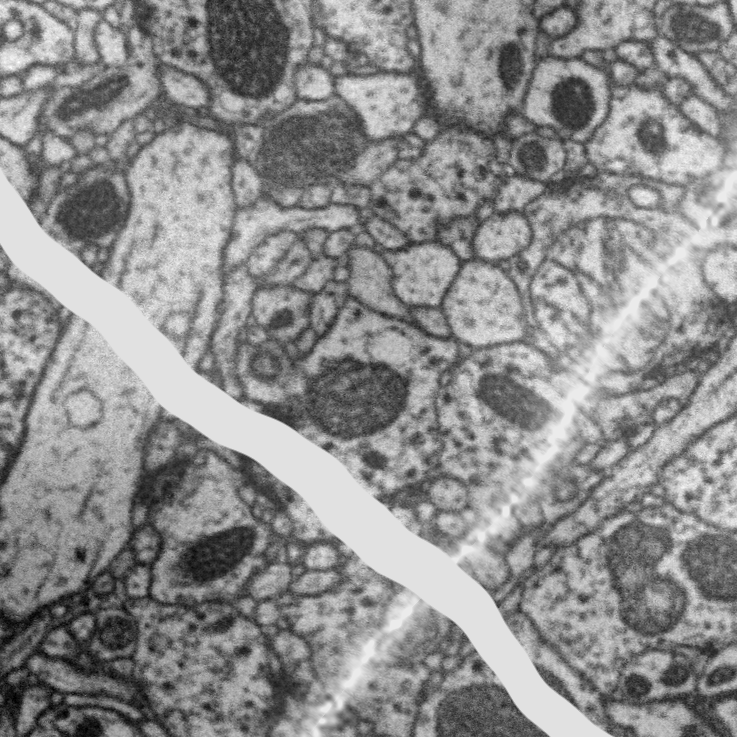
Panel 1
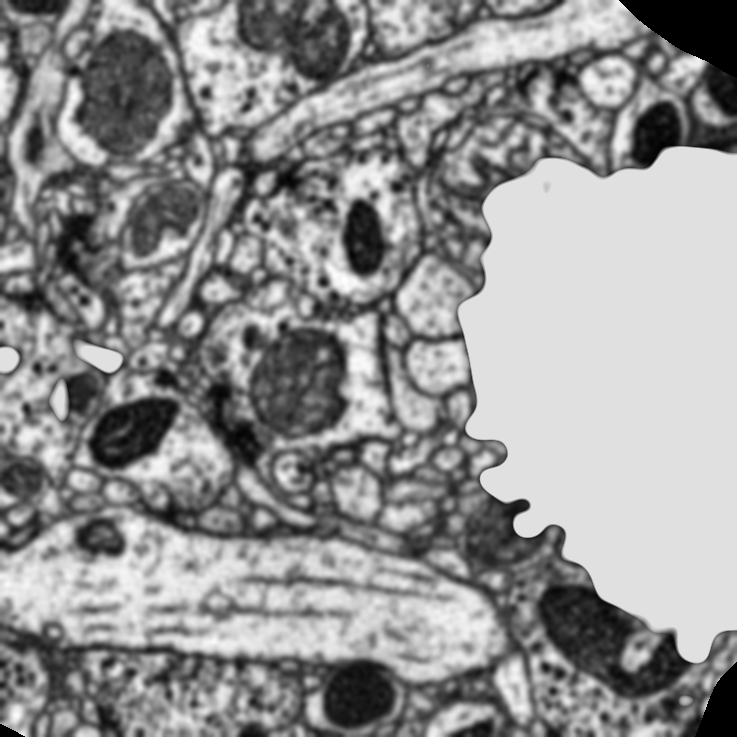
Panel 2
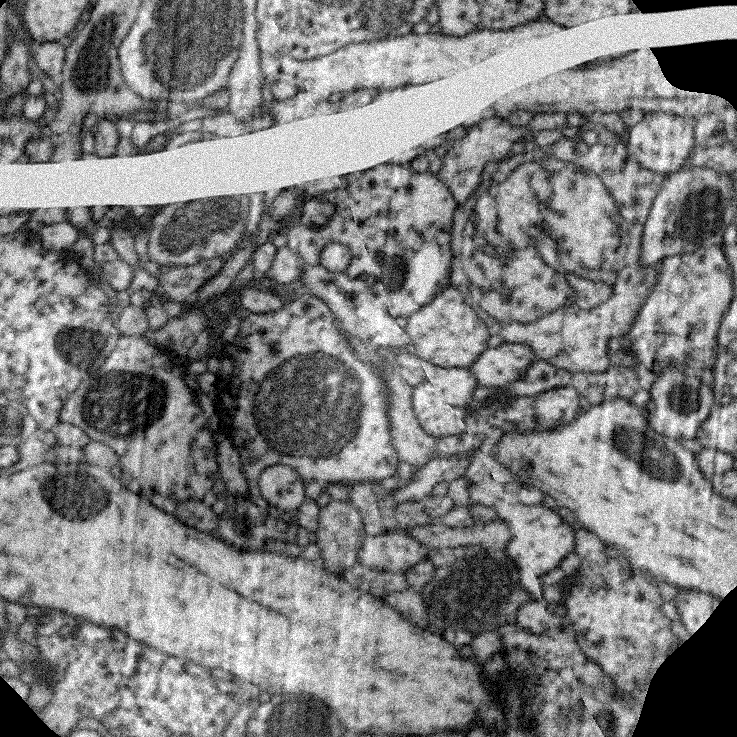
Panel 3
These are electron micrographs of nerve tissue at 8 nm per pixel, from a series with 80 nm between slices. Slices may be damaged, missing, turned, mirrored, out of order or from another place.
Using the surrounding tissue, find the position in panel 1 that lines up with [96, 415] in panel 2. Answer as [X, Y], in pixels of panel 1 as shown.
[200, 601]

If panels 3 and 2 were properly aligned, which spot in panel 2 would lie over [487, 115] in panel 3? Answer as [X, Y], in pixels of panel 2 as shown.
[428, 88]

